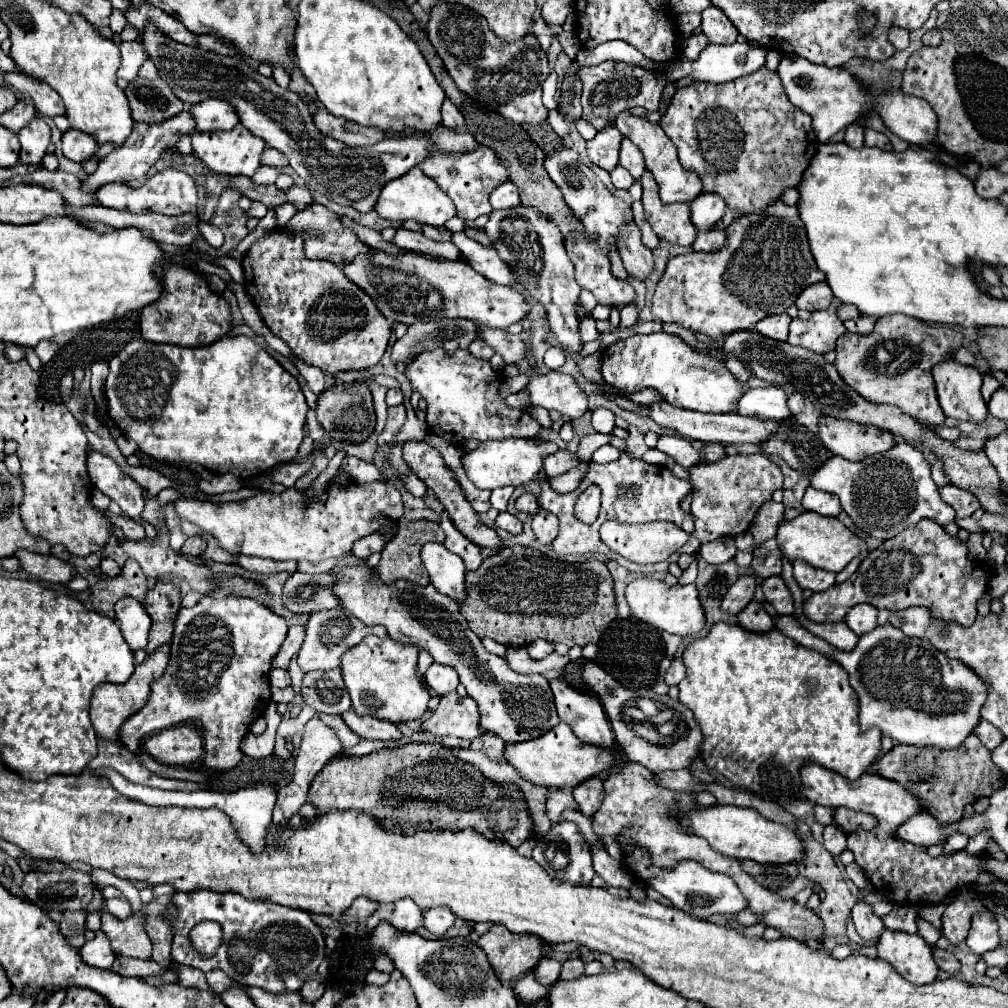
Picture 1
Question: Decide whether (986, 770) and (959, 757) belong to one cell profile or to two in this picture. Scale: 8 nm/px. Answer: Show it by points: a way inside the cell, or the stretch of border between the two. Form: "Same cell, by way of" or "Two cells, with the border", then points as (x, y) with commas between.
Same cell, by way of (986, 768), (975, 768)

